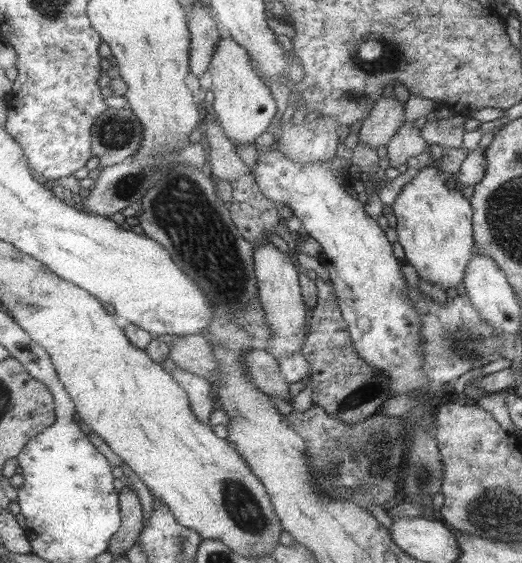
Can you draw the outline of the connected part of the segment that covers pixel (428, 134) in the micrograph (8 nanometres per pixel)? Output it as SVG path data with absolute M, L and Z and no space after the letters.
M455 114L446 120L426 122L421 129L421 137L428 145L459 148L462 146L462 136L465 132L462 126L465 120L463 116Z

